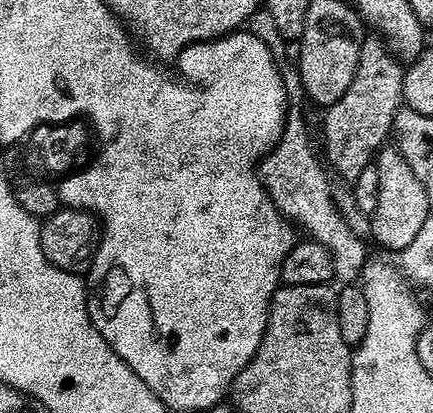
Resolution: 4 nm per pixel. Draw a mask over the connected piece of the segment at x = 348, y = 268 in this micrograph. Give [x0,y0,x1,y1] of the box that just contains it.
[266,102,370,285]

